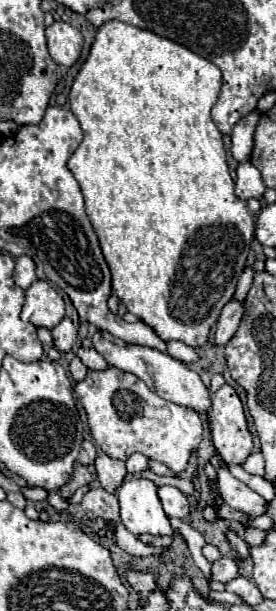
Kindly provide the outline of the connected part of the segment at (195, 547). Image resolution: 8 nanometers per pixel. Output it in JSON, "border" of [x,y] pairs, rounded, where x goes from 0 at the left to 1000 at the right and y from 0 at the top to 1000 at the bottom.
{"border":[[[627,848],[627,851],[620,851],[620,864],[670,881],[670,887],[678,887],[678,894],[685,894],[685,903],[692,903],[692,910],[699,910],[699,917],[707,917],[707,923],[728,930],[728,936],[743,939],[743,946],[750,946],[750,953],[757,953],[757,962],[764,962],[764,966],[808,966],[815,959],[808,959],[801,953],[764,949],[764,923],[757,923],[757,920],[743,917],[743,910],[728,907],[736,894],[750,890],[743,881],[685,858],[685,851],[670,854],[670,851]]]}

